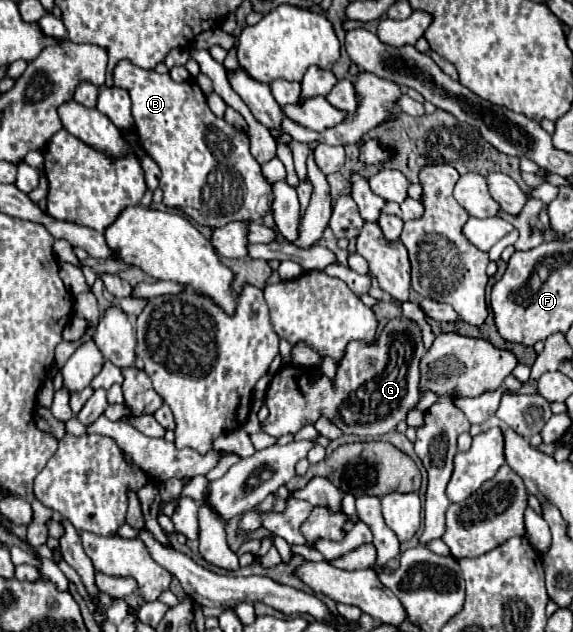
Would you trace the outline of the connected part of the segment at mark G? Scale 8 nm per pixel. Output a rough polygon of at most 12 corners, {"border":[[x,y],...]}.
{"border":[[399,316],[337,366],[285,364],[261,430],[325,414],[345,434],[389,434],[417,408],[419,326]]}

